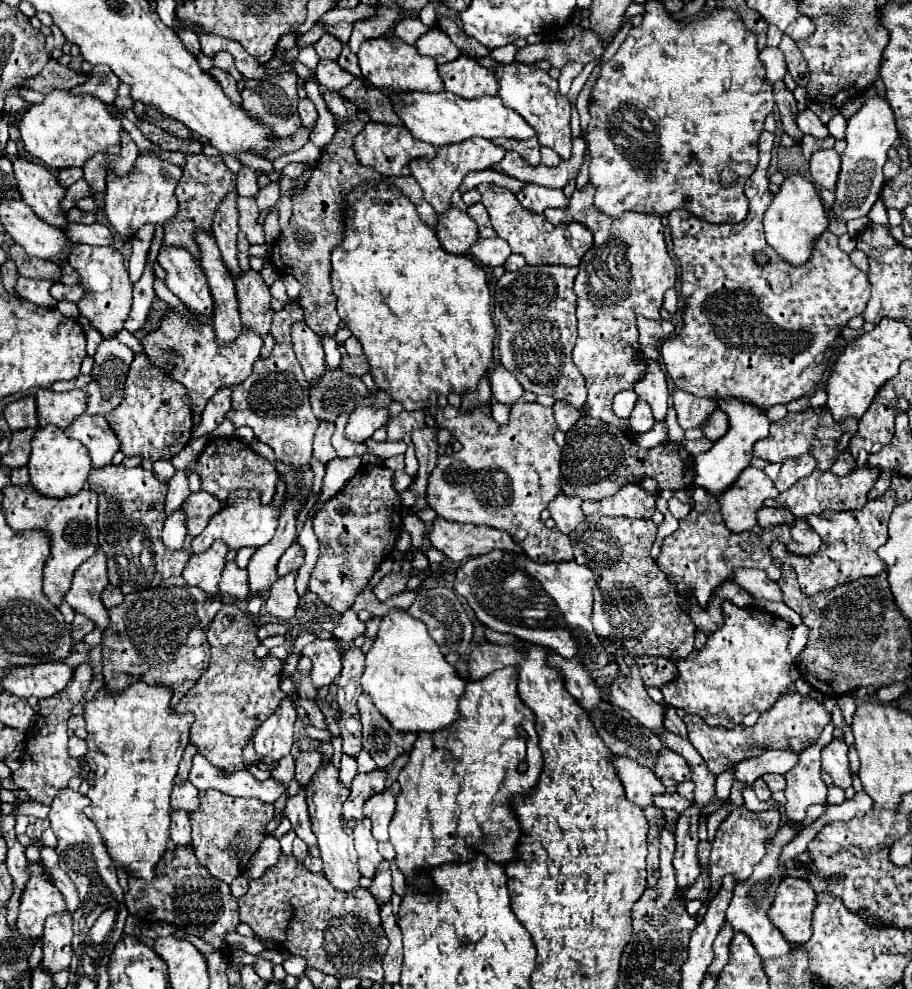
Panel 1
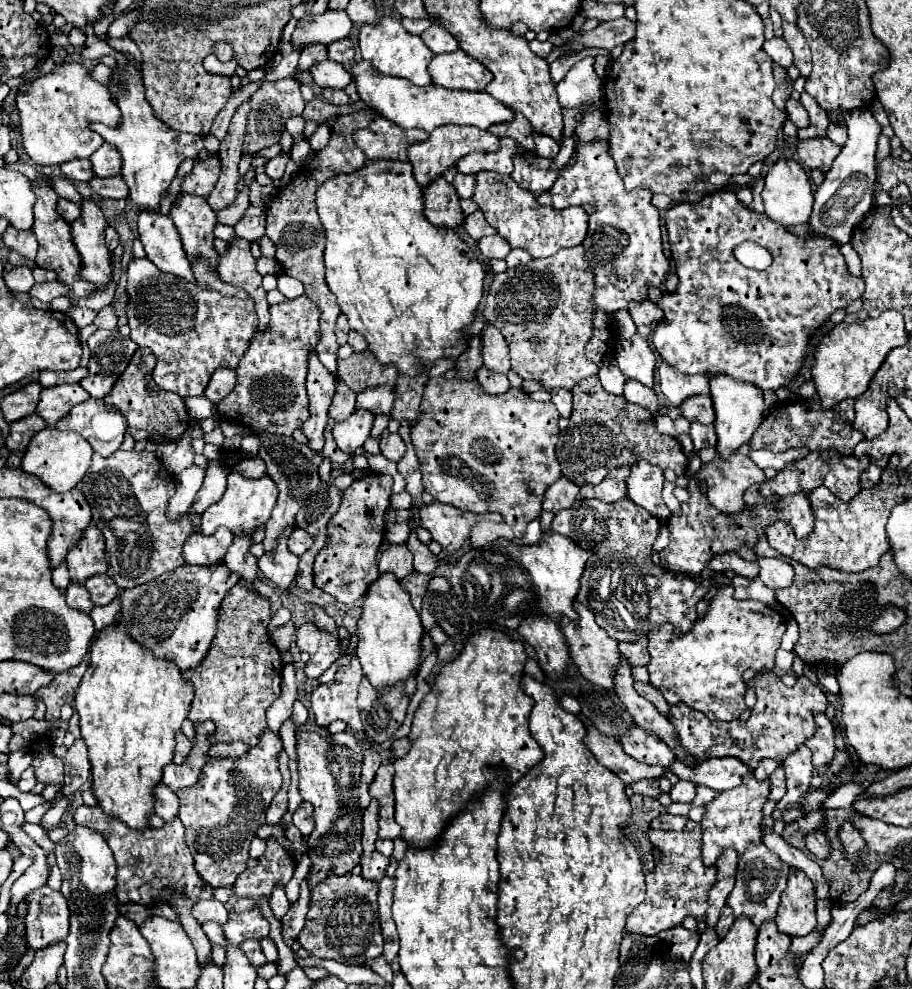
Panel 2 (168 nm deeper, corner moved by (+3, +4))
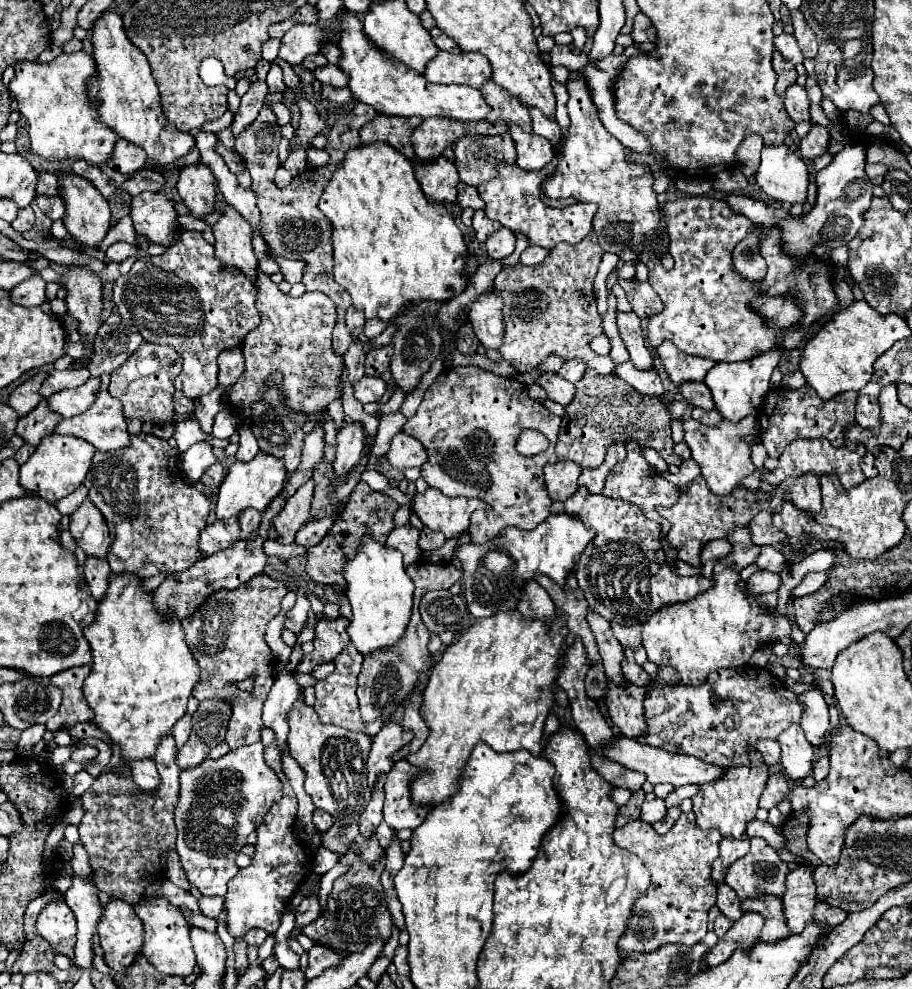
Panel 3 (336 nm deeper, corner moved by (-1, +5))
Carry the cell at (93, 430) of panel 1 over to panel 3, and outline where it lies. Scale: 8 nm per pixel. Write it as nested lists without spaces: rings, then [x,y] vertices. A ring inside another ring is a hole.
[[[104,373],[104,375],[100,377],[100,389],[98,389],[96,401],[94,401],[84,413],[60,421],[60,423],[56,425],[56,433],[80,437],[80,439],[92,443],[98,451],[104,451],[104,453],[106,453],[106,451],[116,451],[116,449],[122,449],[122,447],[130,445],[130,435],[128,435],[128,429],[126,429],[124,409],[122,409],[120,401],[116,401],[116,399],[108,393],[108,381],[110,381],[110,375]]]

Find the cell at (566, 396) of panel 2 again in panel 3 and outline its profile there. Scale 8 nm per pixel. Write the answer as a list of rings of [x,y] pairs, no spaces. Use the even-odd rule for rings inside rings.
[[[548,373],[542,377],[540,385],[546,389],[548,393],[548,399],[552,399],[554,403],[560,403],[560,405],[568,405],[568,401],[572,401],[572,393],[574,393],[574,385],[564,381],[562,377],[554,375],[554,373]]]

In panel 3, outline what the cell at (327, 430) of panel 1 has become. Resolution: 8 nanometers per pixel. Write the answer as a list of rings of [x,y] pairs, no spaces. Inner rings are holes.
[[[354,343],[350,351],[344,355],[344,365],[348,369],[348,379],[352,385],[360,381],[360,377],[364,377],[364,357],[366,357],[366,351],[358,343]]]

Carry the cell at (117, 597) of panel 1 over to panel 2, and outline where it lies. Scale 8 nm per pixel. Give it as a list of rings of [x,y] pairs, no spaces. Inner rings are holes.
[[[94,574],[94,576],[90,576],[86,580],[84,586],[86,586],[88,594],[90,594],[90,600],[96,606],[110,604],[116,598],[116,594],[118,594],[118,586],[108,574]]]

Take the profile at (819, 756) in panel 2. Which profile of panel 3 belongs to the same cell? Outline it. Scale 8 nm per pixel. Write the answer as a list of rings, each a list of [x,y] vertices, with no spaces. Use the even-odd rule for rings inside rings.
[[[808,691],[800,695],[800,701],[806,705],[804,715],[800,719],[800,727],[806,733],[806,739],[816,747],[824,749],[828,741],[830,721],[828,721],[828,705],[818,691]]]

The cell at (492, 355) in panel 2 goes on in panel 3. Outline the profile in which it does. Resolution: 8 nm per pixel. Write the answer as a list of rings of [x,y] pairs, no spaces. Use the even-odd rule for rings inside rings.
[[[494,293],[482,295],[472,307],[470,307],[470,323],[474,327],[476,337],[486,349],[498,351],[498,347],[504,343],[504,321],[500,305],[502,299]]]

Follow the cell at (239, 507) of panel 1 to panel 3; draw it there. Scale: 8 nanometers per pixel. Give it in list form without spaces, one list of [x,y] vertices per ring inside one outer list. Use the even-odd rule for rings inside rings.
[[[258,453],[250,463],[240,463],[236,461],[228,473],[226,473],[226,479],[222,481],[220,485],[220,491],[218,491],[218,503],[216,503],[216,517],[218,519],[232,519],[232,517],[240,517],[240,513],[248,507],[254,507],[258,509],[260,513],[272,503],[272,499],[280,493],[282,485],[284,485],[284,479],[286,479],[286,469],[284,469],[284,463],[272,455],[266,455],[266,453]]]

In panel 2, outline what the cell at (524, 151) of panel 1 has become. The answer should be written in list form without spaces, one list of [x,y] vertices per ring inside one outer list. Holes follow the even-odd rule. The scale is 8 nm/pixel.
[[[514,112],[514,118],[512,118],[510,122],[492,124],[488,130],[494,132],[494,134],[498,134],[498,136],[510,136],[510,138],[514,138],[520,146],[524,146],[528,152],[534,152],[532,126],[530,126],[530,122],[528,122],[520,112]]]

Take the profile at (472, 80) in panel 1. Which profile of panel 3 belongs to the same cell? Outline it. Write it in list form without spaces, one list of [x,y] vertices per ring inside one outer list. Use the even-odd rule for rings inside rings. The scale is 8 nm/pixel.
[[[440,51],[426,67],[424,77],[430,83],[468,85],[480,89],[492,75],[488,59],[480,53],[446,53]]]

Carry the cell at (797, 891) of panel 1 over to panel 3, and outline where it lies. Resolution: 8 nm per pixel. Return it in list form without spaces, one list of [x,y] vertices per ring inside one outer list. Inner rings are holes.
[[[800,865],[796,871],[790,871],[786,877],[786,887],[788,891],[782,899],[786,923],[792,933],[800,933],[812,919],[814,905],[818,903],[812,871],[804,865]]]

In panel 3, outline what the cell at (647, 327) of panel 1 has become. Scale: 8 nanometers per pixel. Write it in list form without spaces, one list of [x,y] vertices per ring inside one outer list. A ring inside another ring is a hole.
[[[620,279],[622,289],[628,291],[628,301],[632,305],[632,311],[640,317],[640,319],[648,319],[656,313],[660,313],[662,309],[662,301],[660,297],[654,293],[654,289],[650,287],[650,283],[638,283],[632,285],[630,281]]]

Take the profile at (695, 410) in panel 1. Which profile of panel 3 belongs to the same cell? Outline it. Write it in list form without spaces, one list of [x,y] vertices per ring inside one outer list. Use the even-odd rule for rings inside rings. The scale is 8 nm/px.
[[[664,341],[658,347],[658,355],[664,363],[664,369],[670,377],[670,381],[678,387],[686,381],[704,381],[706,373],[714,367],[714,361],[710,359],[700,359],[700,357],[690,357],[678,351],[670,341]]]

